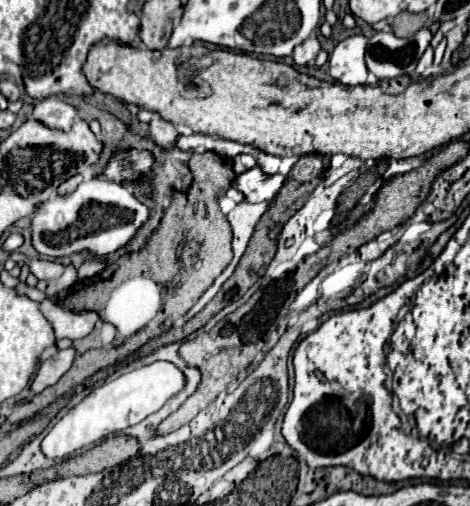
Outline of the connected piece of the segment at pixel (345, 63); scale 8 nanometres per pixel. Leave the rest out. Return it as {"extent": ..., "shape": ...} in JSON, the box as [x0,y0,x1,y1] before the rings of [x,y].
{"extent":[330,35,368,85],"shape":[[[354,35],[340,41],[330,55],[330,75],[342,85],[364,85],[368,69],[364,63],[368,37]]]}

